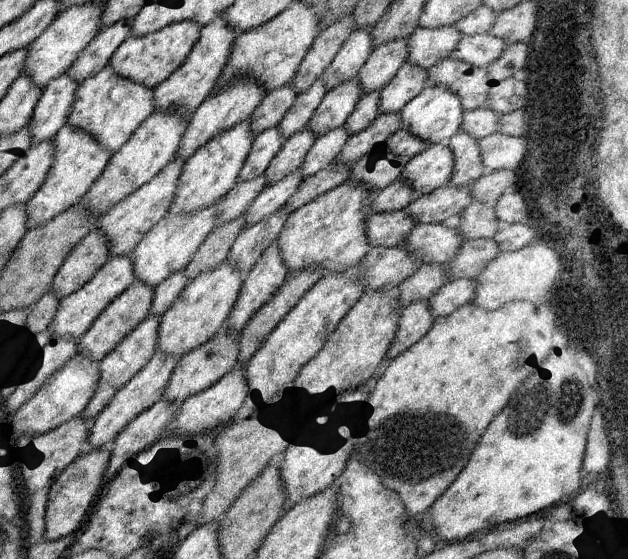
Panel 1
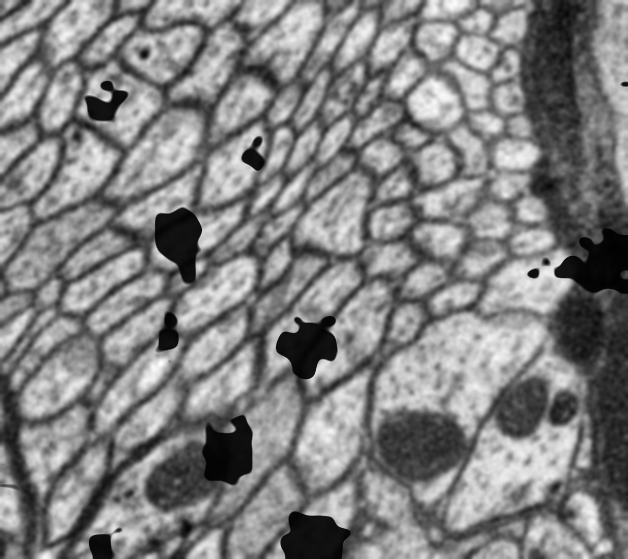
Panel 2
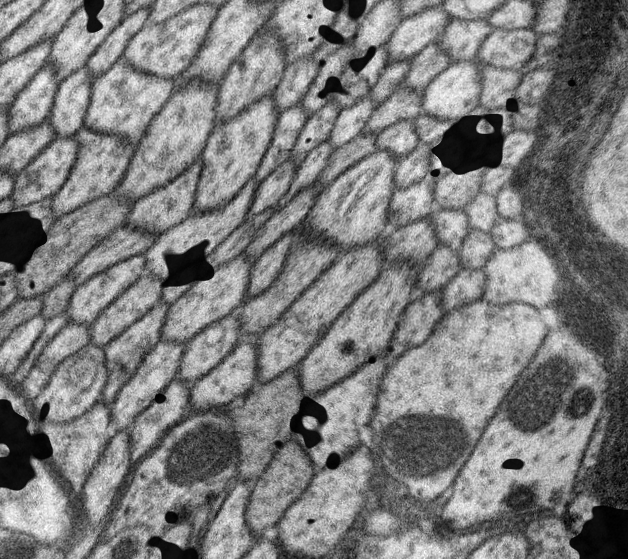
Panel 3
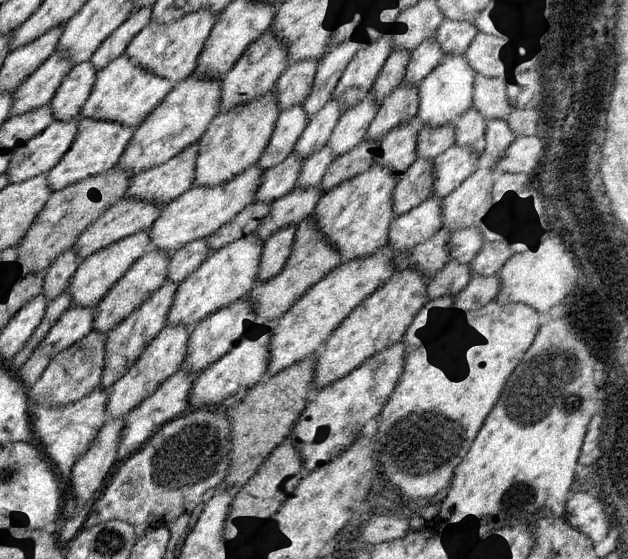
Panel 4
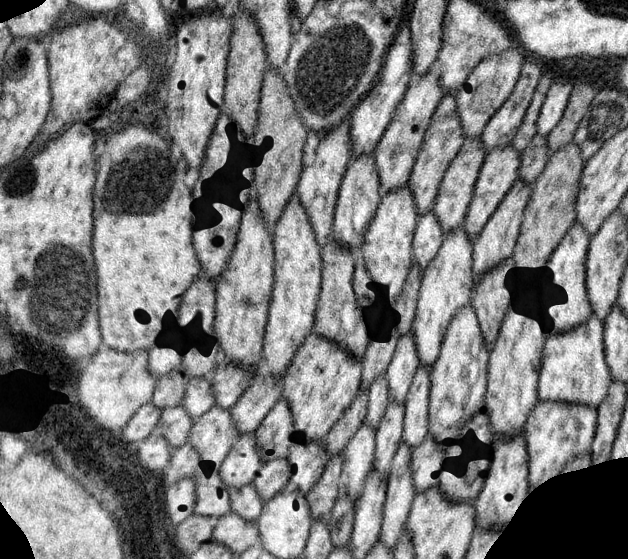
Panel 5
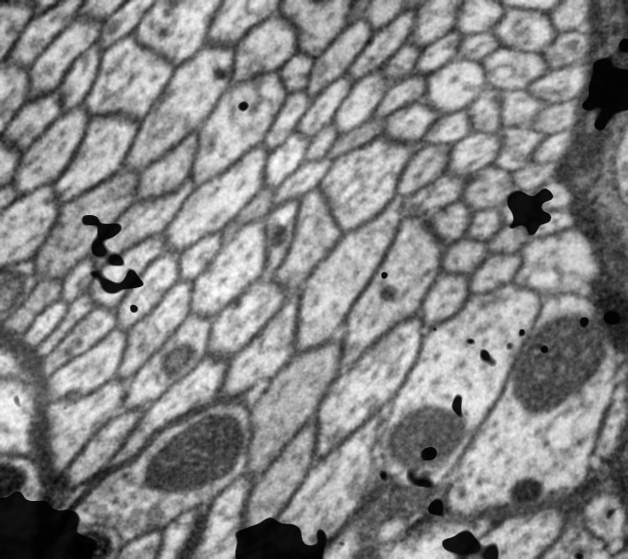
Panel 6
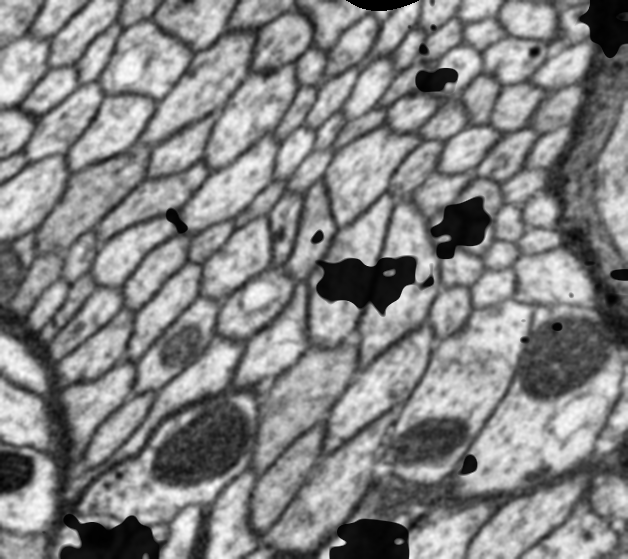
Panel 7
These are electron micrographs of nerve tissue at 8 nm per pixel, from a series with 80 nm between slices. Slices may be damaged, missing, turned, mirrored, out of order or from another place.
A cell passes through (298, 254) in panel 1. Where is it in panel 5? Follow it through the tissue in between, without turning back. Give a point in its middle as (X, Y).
(320, 381)

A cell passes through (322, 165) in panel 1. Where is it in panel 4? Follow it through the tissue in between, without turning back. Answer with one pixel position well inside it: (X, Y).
(352, 126)

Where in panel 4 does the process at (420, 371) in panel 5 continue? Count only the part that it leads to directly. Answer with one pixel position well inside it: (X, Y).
(290, 125)

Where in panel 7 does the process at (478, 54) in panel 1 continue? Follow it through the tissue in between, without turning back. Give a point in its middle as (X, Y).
(516, 61)

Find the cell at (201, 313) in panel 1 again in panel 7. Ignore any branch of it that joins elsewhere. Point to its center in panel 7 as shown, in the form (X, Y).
(250, 250)

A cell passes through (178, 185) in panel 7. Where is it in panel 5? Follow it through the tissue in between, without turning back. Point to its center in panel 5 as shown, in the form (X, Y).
(495, 242)

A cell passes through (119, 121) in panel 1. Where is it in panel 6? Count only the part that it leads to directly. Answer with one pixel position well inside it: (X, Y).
(129, 80)

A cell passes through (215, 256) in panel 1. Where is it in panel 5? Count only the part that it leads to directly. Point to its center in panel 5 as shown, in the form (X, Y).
(404, 307)

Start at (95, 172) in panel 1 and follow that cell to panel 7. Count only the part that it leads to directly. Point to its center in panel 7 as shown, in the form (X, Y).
(120, 120)

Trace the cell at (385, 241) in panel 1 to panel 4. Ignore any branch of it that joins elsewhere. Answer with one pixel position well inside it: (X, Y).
(414, 229)

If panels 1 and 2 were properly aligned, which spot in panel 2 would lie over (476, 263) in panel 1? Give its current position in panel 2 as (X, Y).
(474, 267)

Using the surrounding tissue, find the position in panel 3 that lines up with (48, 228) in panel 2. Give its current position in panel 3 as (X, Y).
(61, 230)

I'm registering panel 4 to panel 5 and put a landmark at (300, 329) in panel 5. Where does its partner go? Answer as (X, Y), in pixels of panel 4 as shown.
(354, 262)

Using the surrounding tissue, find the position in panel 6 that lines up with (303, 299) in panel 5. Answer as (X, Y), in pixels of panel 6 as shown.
(336, 272)

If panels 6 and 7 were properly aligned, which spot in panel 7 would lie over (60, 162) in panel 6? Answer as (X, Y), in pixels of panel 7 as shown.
(64, 141)

